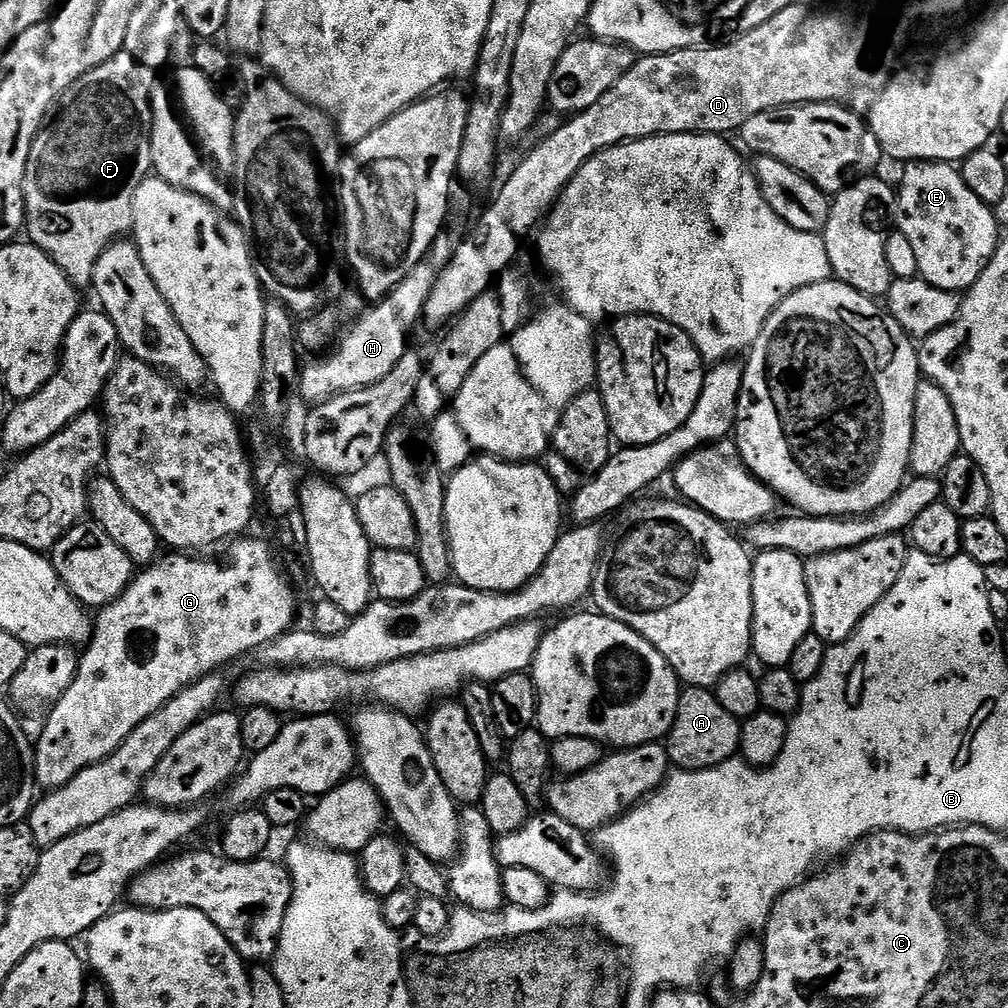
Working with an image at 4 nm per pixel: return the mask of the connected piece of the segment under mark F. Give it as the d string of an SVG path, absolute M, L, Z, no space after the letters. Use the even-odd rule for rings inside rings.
M119 52L110 62L90 70L65 90L58 101L58 111L40 129L30 150L24 179L27 239L64 271L77 290L91 289L98 258L112 243L132 232L134 194L138 194L138 186L153 171L152 90L158 83L156 76L153 69L138 62L129 52Z

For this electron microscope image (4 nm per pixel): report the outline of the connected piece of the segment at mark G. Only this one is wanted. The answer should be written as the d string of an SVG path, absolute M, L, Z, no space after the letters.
M240 538L231 545L232 557L229 558L228 564L215 564L208 558L193 558L188 554L168 554L163 558L147 565L143 570L135 573L134 579L128 584L126 589L119 598L112 604L107 604L105 608L95 617L94 631L90 643L83 649L80 656L80 665L76 671L74 682L70 682L70 690L62 694L62 698L51 705L48 721L44 724L44 729L40 732L40 740L35 741L36 750L36 783L41 789L51 790L66 786L70 778L74 778L83 768L90 767L100 760L107 758L109 754L115 752L123 740L134 731L150 714L162 710L166 702L175 698L183 688L189 688L195 680L200 680L204 676L211 676L221 671L223 664L228 664L231 660L236 660L239 656L255 653L266 642L278 638L283 632L289 631L296 620L296 592L288 585L288 580L284 577L284 572L280 569L280 564L276 561L276 556L272 553L272 548L264 540L248 540L249 538Z

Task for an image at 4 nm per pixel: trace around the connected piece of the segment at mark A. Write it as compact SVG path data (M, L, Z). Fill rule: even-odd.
M685 687L680 694L674 726L666 737L668 759L677 769L686 772L717 768L739 753L740 725L741 721L718 702L715 691Z

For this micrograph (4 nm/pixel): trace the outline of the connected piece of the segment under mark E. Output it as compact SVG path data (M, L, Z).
M912 162L907 165L904 177L898 183L898 195L894 209L894 224L906 234L914 254L918 258L919 279L938 286L938 290L963 294L978 282L982 270L994 258L1002 235L995 211L970 191L970 186L960 177L959 171L948 162Z

